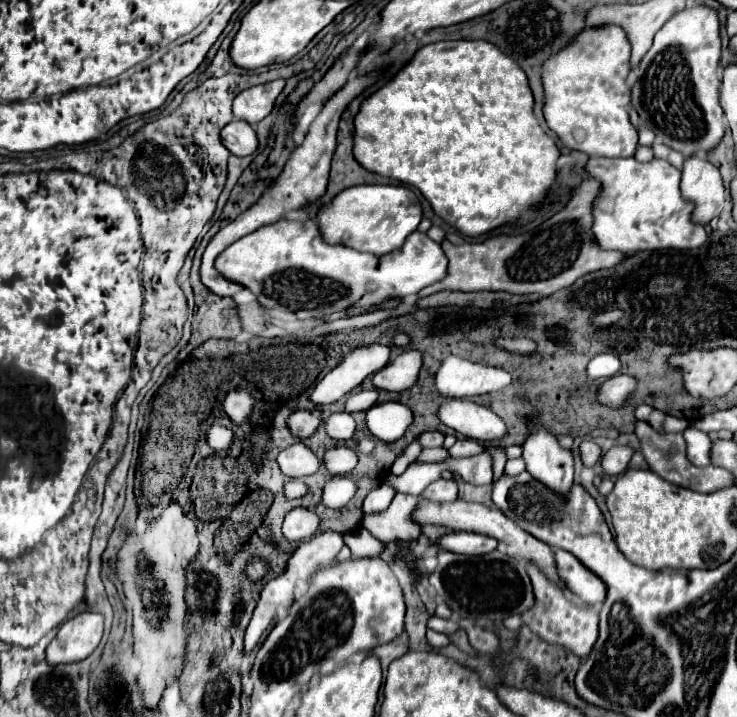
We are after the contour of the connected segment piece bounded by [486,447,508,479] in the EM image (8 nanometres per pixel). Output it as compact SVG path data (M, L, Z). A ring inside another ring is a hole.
M488 447L486 451L490 453L492 463L494 463L494 479L498 479L500 473L504 471L506 461L508 461L508 457L506 457L506 449L504 449L504 447Z

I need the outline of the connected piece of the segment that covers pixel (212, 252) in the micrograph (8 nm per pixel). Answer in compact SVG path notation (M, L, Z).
M376 69L376 73L368 73L368 75L356 75L352 73L352 77L348 77L348 83L338 89L322 107L320 115L314 119L314 123L310 125L308 133L306 133L306 139L304 143L292 153L292 157L288 159L288 163L284 165L282 173L278 175L278 179L266 189L266 193L250 207L246 209L242 215L238 215L232 223L228 223L226 227L222 227L216 237L208 243L204 255L202 255L202 283L214 291L216 295L222 295L222 297L232 297L234 293L242 291L244 287L240 287L240 283L232 283L230 279L224 279L216 267L214 267L214 259L216 255L220 255L220 251L224 251L226 247L230 247L236 239L256 231L258 227L262 225L270 225L270 223L276 223L280 219L286 217L286 213L290 211L298 211L314 201L318 201L324 193L326 193L326 185L328 185L328 171L330 171L330 159L332 159L332 153L334 153L334 147L336 147L336 131L338 131L338 121L340 121L340 115L342 111L360 95L364 93L366 89L374 87L378 83L378 79L384 75L386 69Z

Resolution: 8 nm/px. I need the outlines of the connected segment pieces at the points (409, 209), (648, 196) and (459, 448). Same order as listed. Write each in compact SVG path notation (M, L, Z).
M360 185L336 195L330 205L320 209L316 221L328 243L342 243L356 251L380 257L402 247L404 239L418 229L422 221L422 205L414 191L402 185Z
M592 157L588 171L602 181L602 193L594 201L594 235L600 247L624 253L656 249L696 249L708 239L706 229L690 221L692 203L680 195L680 171L664 159L638 163L628 159Z
M458 439L458 441L450 447L450 455L452 455L454 459L472 457L472 455L476 455L476 453L480 453L480 451L484 451L484 447L482 447L478 441L474 441L474 439Z

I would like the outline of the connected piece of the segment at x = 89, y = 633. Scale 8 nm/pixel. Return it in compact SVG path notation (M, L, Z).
M80 613L68 619L46 649L48 663L76 663L92 655L102 639L102 623L100 613Z

